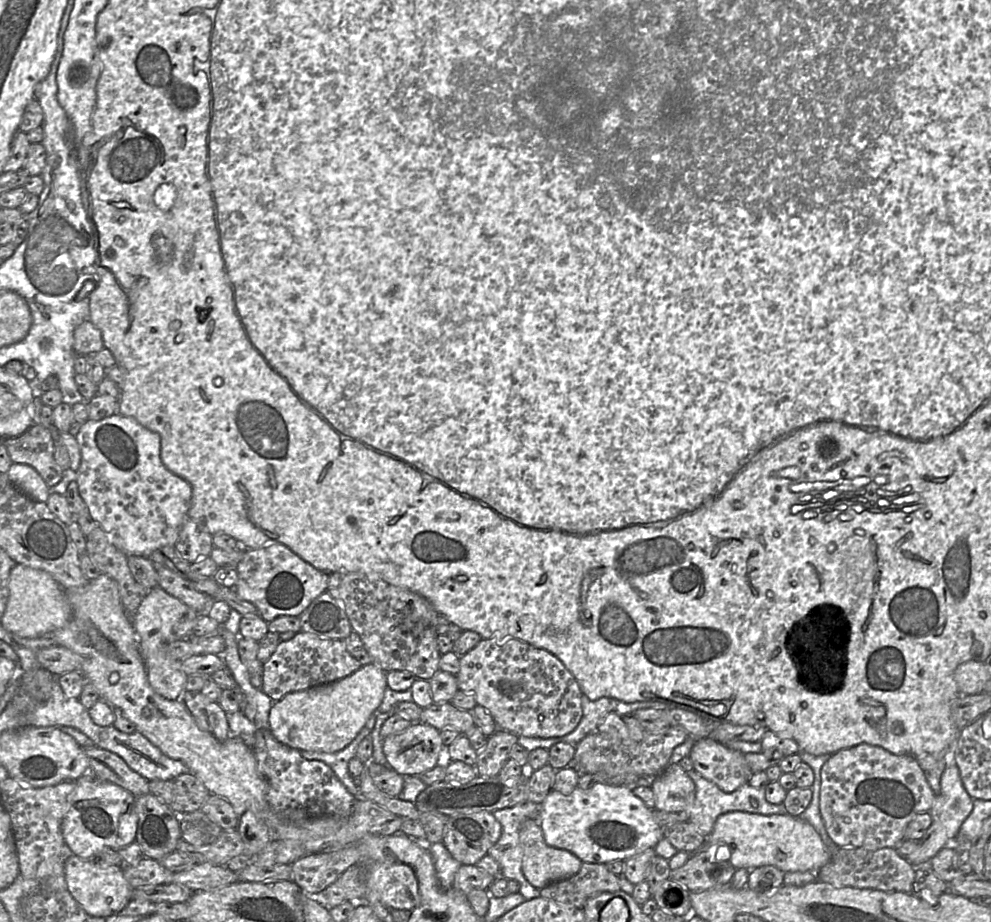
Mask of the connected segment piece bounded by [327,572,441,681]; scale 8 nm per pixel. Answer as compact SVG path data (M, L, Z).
M334 572L328 574L327 592L344 608L353 631L360 636L371 656L371 663L376 664L385 672L408 671L414 674L417 679L427 681L440 670L439 661L441 654L437 649L436 638L438 634L435 631L433 619L419 618L417 622L411 622L411 614L414 611L414 594L419 594L363 573Z

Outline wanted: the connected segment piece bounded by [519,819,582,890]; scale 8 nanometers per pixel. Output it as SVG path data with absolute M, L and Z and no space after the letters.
M527 819L520 827L523 849L522 872L537 889L576 874L582 861L571 852L549 846L537 819Z

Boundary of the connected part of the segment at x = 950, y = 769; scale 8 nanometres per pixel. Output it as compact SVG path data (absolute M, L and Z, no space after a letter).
M950 762L946 765L940 778L940 793L934 796L934 801L929 811L932 822L925 835L917 842L916 849L907 856L908 862L917 867L929 863L942 848L949 845L958 835L963 821L971 813L973 798L963 786L958 767Z

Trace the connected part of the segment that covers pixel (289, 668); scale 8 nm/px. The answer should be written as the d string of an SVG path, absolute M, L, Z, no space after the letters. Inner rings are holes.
M299 632L292 639L281 641L271 657L263 663L261 690L276 702L288 693L336 682L361 667L359 661L347 651L343 640Z

